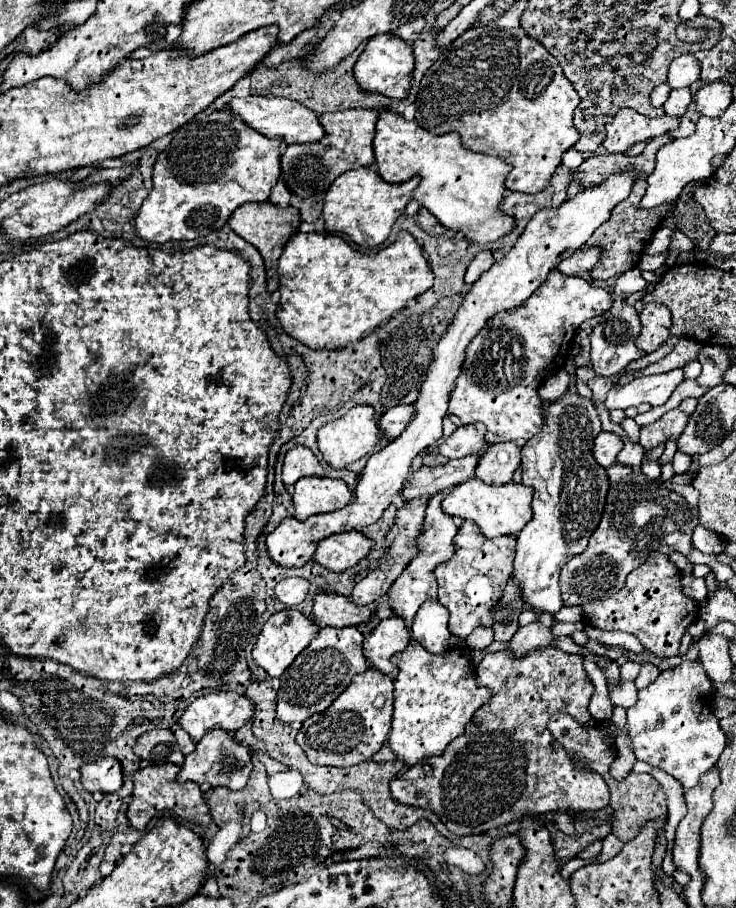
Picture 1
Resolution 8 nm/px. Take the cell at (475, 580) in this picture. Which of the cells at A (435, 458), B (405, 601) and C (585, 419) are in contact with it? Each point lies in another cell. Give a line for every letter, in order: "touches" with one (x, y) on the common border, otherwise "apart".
A: apart
B: touches (444, 561)
C: touches (514, 555)

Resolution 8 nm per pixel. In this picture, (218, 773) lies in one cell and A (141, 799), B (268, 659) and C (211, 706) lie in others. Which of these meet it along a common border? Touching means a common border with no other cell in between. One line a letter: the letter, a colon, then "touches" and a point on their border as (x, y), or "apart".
A: touches (186, 781)
B: apart
C: touches (211, 730)

